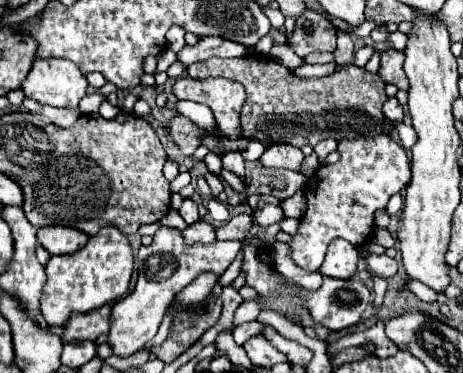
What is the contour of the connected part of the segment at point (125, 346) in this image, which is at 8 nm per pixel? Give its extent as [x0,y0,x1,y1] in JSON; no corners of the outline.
[107,227,241,357]

